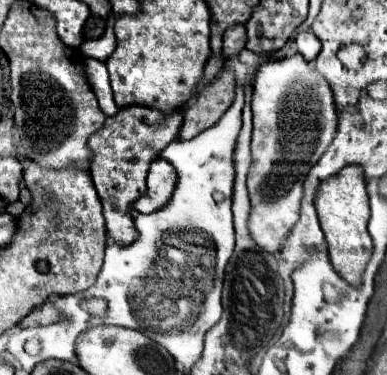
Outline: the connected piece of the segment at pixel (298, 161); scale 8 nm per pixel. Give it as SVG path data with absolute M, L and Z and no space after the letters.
M301 55L265 63L253 79L253 141L247 189L251 199L249 235L265 251L277 255L281 243L299 219L301 183L329 147L337 115L329 83L309 69Z

